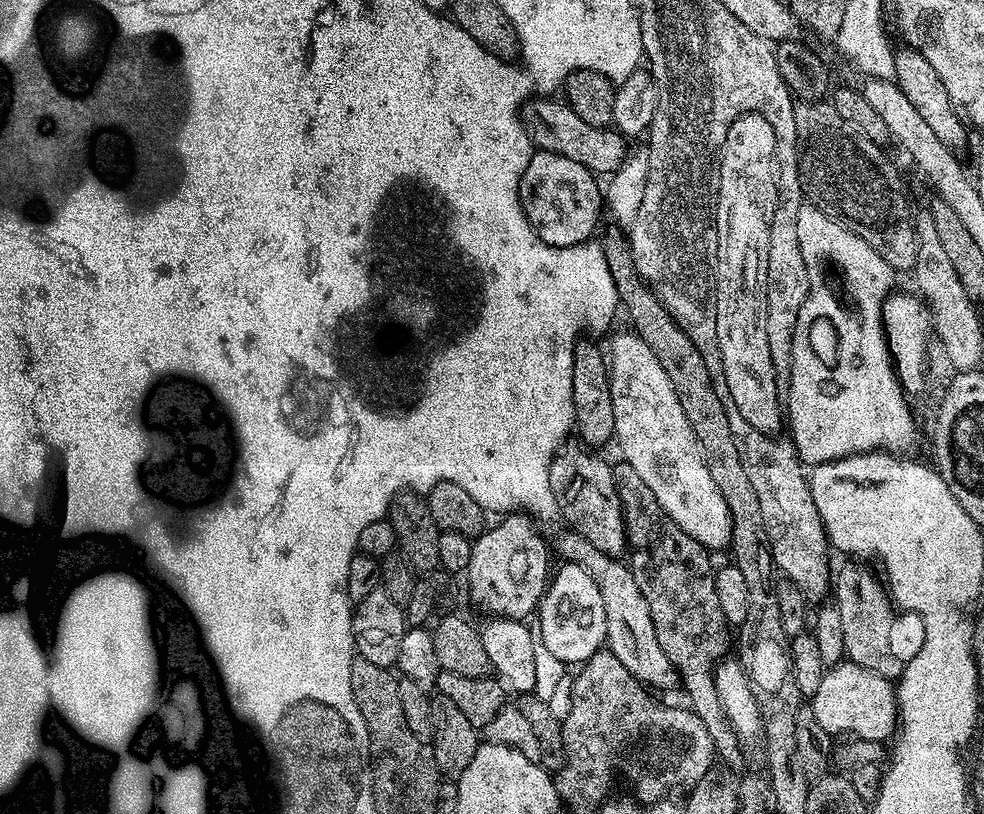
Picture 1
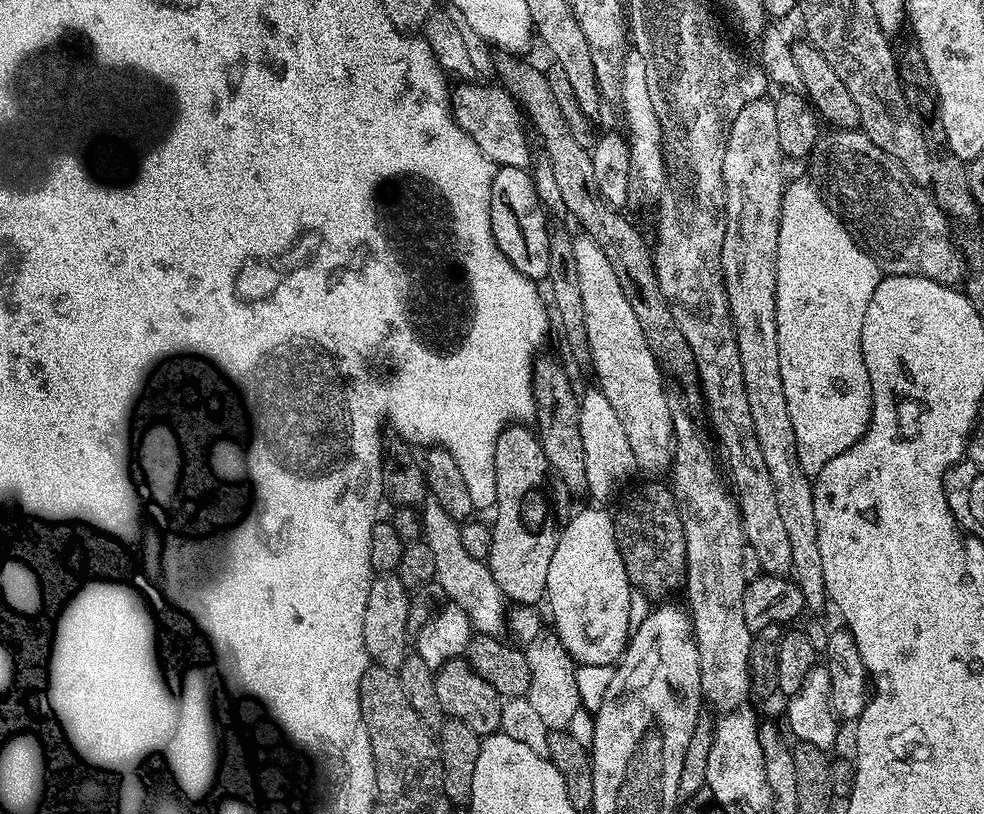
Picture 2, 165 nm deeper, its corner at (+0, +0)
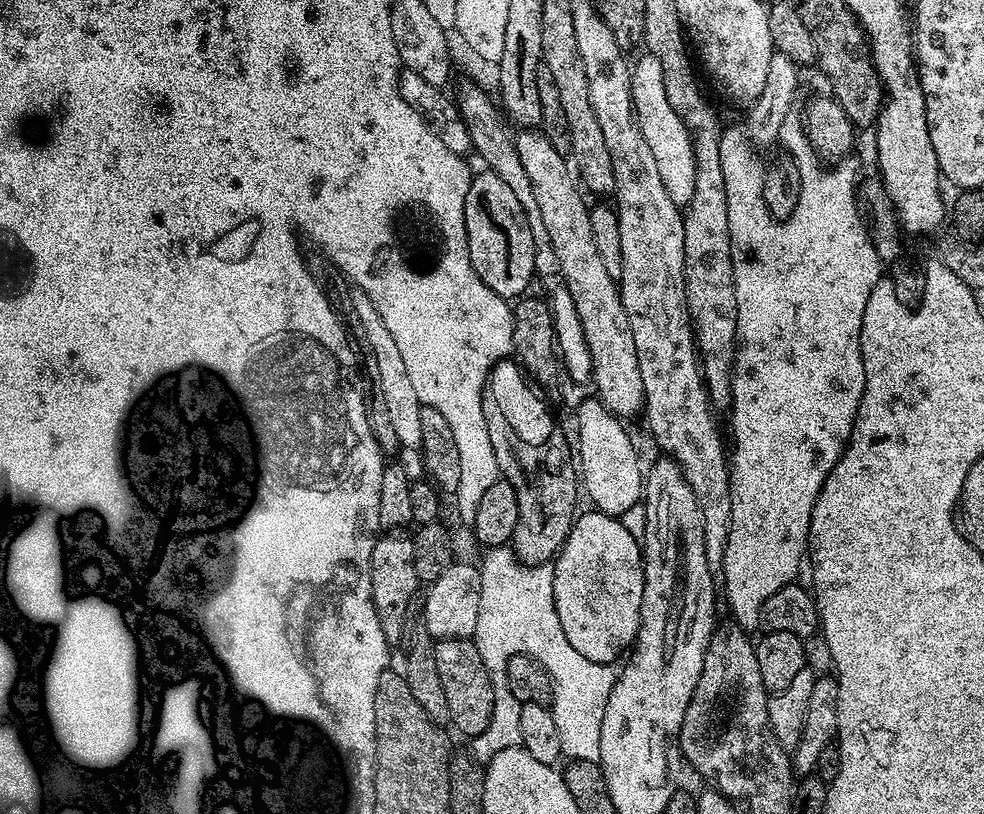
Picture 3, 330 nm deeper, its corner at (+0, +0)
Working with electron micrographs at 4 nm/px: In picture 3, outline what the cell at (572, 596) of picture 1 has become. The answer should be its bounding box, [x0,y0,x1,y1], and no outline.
[552,510,644,665]

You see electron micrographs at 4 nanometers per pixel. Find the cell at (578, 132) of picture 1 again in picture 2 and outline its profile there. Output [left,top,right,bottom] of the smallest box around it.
[450,82,528,168]

